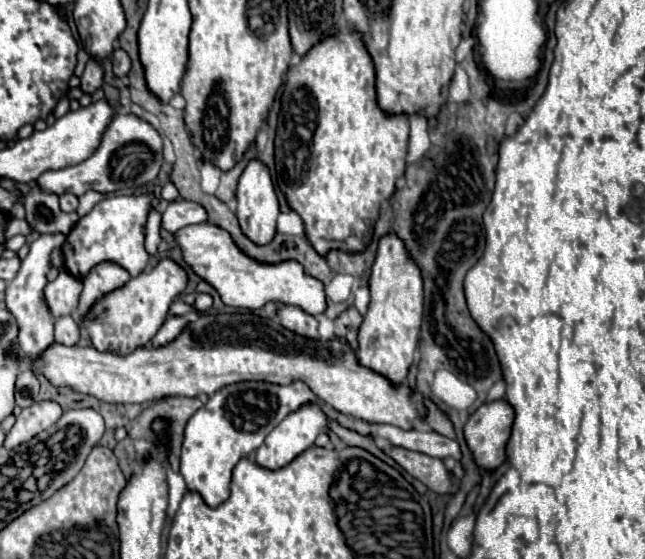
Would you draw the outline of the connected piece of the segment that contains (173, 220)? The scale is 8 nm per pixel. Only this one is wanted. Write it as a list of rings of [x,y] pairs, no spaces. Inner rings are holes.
[[[172,201],[162,215],[162,227],[172,233],[186,225],[196,225],[206,221],[208,221],[206,209],[194,201]]]

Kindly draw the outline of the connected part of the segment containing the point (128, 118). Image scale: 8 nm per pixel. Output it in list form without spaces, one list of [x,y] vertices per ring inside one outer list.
[[[128,113],[128,115],[116,115],[112,123],[108,125],[100,147],[92,157],[78,165],[70,165],[66,169],[58,171],[46,171],[38,177],[38,185],[42,189],[50,189],[50,193],[74,193],[76,197],[84,195],[88,189],[100,191],[100,193],[128,193],[134,187],[140,187],[144,183],[150,183],[158,177],[160,167],[164,163],[162,155],[164,143],[160,133],[144,119]]]

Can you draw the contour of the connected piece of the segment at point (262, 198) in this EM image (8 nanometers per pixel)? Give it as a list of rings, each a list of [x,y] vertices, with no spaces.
[[[260,159],[248,161],[246,169],[242,171],[242,175],[238,179],[236,199],[238,199],[236,217],[240,221],[242,233],[246,233],[246,237],[250,237],[258,245],[270,243],[274,233],[276,233],[276,217],[280,213],[280,207],[278,207],[278,197],[276,197],[274,183],[272,183],[272,177],[270,177],[270,169]]]

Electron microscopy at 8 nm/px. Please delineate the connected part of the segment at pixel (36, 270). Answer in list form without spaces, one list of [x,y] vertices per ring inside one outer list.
[[[44,233],[44,235],[40,235],[30,245],[30,253],[22,261],[22,269],[8,283],[6,293],[4,293],[6,295],[6,309],[14,315],[16,325],[18,325],[18,343],[20,343],[24,353],[30,353],[30,357],[34,357],[34,353],[42,353],[42,349],[46,349],[46,345],[54,343],[54,317],[52,317],[52,313],[46,305],[44,287],[48,283],[46,275],[52,267],[52,251],[60,249],[64,245],[64,239],[66,239],[64,233]]]

